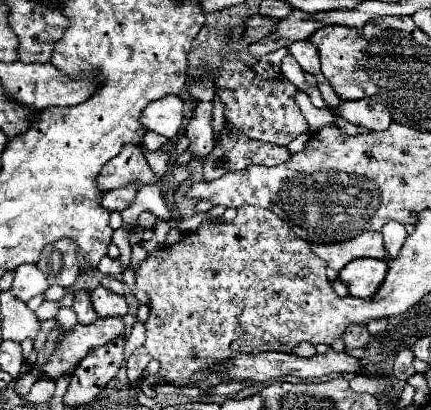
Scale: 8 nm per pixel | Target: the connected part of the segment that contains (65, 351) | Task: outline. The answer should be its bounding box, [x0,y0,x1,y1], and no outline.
[43,318,125,380]

